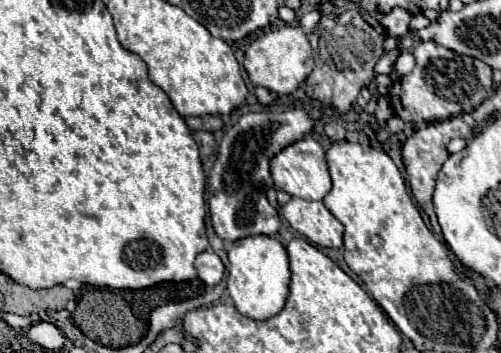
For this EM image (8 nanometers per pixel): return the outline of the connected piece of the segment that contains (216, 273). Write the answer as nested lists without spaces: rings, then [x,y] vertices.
[[[202,251],[196,261],[196,271],[198,271],[198,277],[206,283],[206,285],[218,285],[220,279],[224,277],[224,265],[220,261],[220,257],[212,251]]]

